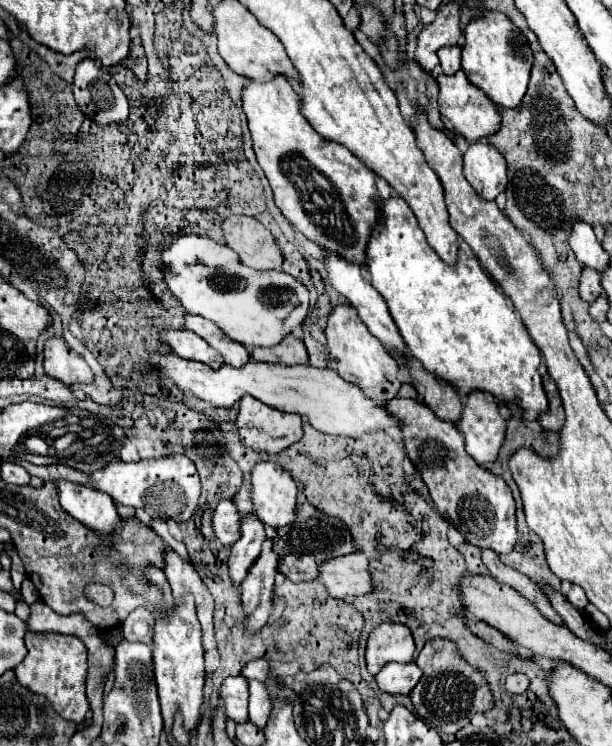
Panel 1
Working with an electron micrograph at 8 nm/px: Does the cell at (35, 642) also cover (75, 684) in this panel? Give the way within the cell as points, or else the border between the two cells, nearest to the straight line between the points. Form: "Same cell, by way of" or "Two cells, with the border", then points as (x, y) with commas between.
Same cell, by way of (73, 667)

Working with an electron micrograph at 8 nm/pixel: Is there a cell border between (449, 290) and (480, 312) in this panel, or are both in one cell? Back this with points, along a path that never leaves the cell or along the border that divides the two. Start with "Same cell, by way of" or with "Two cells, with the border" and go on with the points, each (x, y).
Same cell, by way of (485, 304)

